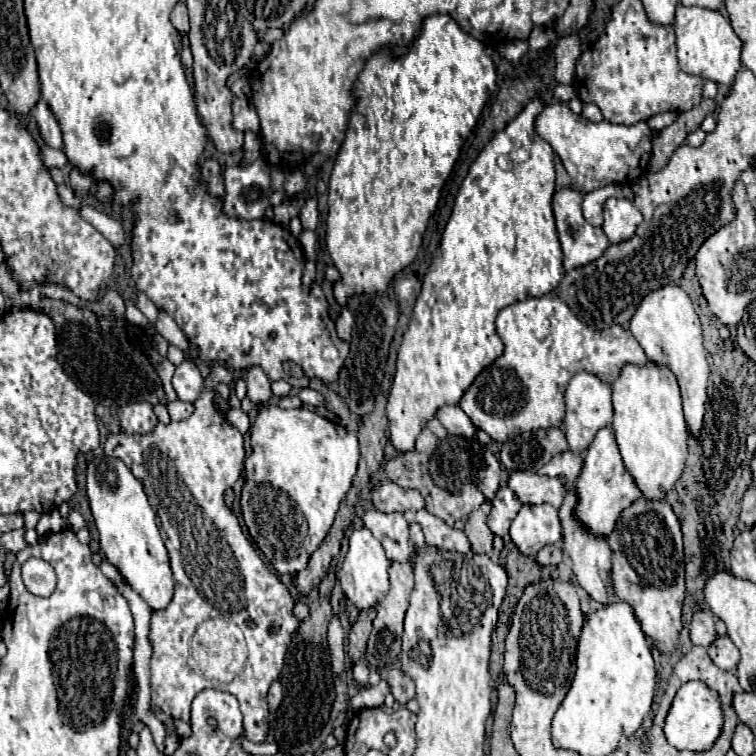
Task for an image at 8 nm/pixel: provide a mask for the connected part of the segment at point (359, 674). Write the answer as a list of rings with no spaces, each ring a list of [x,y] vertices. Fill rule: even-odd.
[[[357,662],[357,664],[353,666],[353,678],[355,678],[355,682],[357,682],[359,686],[367,686],[369,670],[367,670],[367,666],[365,666],[363,662]]]

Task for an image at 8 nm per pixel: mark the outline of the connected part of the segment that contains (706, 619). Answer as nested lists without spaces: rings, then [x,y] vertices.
[[[697,610],[691,618],[691,624],[689,624],[689,634],[691,634],[691,642],[693,644],[699,644],[699,646],[709,646],[717,632],[715,632],[715,624],[713,624],[713,616],[711,612],[707,610]]]

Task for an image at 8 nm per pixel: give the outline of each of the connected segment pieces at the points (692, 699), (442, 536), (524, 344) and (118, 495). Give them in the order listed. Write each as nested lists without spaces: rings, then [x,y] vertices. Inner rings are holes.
[[[689,682],[681,686],[673,698],[673,704],[667,712],[665,724],[663,724],[663,734],[671,746],[677,750],[693,750],[693,752],[705,752],[709,750],[723,726],[723,712],[719,700],[705,688],[701,682]]]
[[[405,512],[405,520],[409,522],[419,522],[425,534],[425,542],[439,546],[439,548],[449,548],[455,552],[469,552],[471,544],[467,540],[467,534],[455,526],[445,524],[441,518],[425,512]]]
[[[549,292],[539,298],[529,298],[525,302],[515,302],[507,308],[503,308],[497,316],[497,332],[505,344],[505,352],[487,366],[471,384],[471,388],[463,394],[459,406],[463,412],[473,420],[473,424],[481,430],[485,430],[493,440],[505,442],[517,432],[533,432],[533,430],[547,430],[547,428],[559,428],[565,418],[565,388],[569,380],[577,372],[589,372],[597,376],[605,384],[613,384],[621,368],[625,364],[637,364],[645,366],[647,356],[633,338],[629,330],[623,330],[619,324],[593,330],[587,324],[583,324],[577,314],[565,304],[565,300],[557,292]]]
[[[95,456],[87,464],[87,496],[99,530],[101,550],[107,560],[151,608],[165,608],[173,598],[173,576],[165,544],[155,522],[155,512],[147,502],[143,484],[131,474],[123,460]]]

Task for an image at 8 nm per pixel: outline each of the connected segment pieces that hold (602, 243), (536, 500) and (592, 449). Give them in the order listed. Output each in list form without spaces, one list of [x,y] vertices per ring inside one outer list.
[[[557,188],[555,196],[553,196],[553,214],[555,214],[555,222],[557,222],[557,232],[559,232],[559,240],[563,246],[563,266],[565,270],[573,270],[579,266],[585,266],[589,262],[595,262],[607,248],[609,248],[609,240],[603,234],[601,228],[591,226],[583,214],[581,214],[581,202],[583,202],[583,194],[575,188]]]
[[[513,472],[509,476],[509,488],[517,494],[523,504],[551,504],[561,508],[563,498],[567,496],[567,488],[561,476],[549,478],[531,472]]]
[[[611,428],[599,430],[593,444],[587,448],[581,474],[577,476],[575,482],[575,494],[577,494],[577,504],[573,510],[575,520],[583,524],[593,536],[601,536],[601,538],[613,532],[621,512],[641,496],[635,480],[625,470],[621,454],[617,452],[617,442],[613,440]]]

